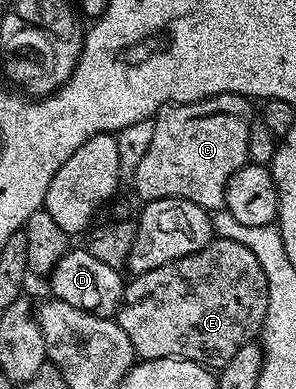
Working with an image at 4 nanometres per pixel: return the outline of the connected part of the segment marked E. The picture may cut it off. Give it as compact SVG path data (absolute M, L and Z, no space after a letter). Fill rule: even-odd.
M217 237L210 241L207 247L195 251L183 259L167 263L163 267L155 267L155 271L138 273L132 280L133 282L130 285L128 282L124 286L121 294L121 307L115 314L115 320L119 327L123 327L123 331L127 331L127 339L131 339L131 347L134 354L141 361L154 361L155 359L174 357L184 361L193 361L197 365L204 365L206 367L220 367L229 362L231 355L235 355L235 351L239 351L239 347L250 344L260 334L261 328L265 325L267 299L269 298L267 275L263 275L263 267L259 263L259 259L255 259L255 251L251 251L251 247L243 247L243 243L235 243L226 237Z

